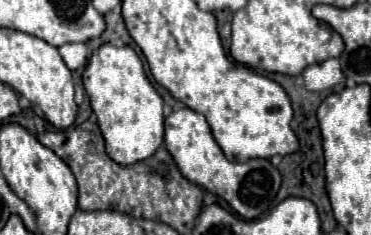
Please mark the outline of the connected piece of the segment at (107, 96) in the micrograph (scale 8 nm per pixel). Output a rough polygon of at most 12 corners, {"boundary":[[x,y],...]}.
{"boundary":[[101,44],[83,84],[117,164],[161,146],[163,98],[131,46]]}

